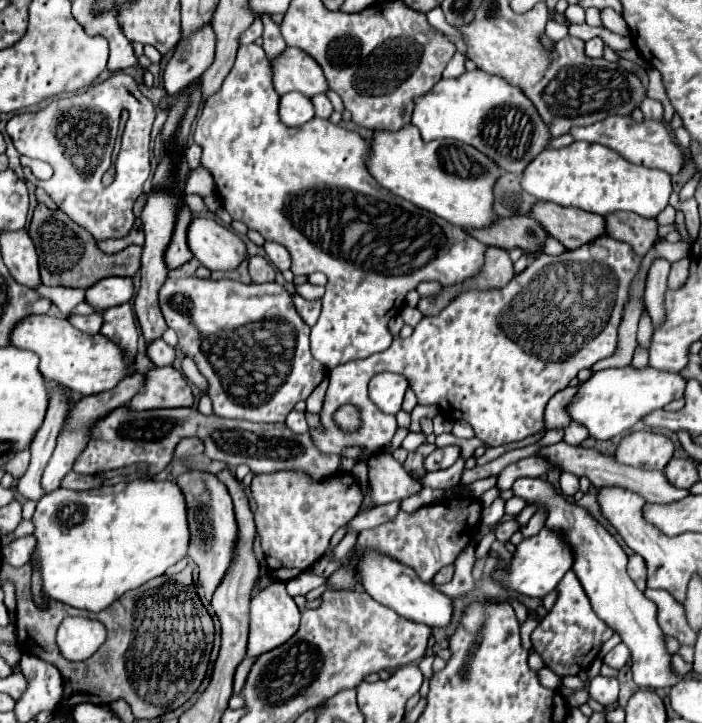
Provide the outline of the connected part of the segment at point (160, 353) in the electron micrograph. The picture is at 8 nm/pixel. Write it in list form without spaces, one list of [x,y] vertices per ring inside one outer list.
[[[156,340],[148,348],[148,358],[154,362],[154,366],[172,366],[176,358],[176,350],[170,348],[164,340]]]

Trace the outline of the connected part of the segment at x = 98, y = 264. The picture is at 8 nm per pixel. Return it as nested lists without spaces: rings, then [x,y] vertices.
[[[38,202],[34,210],[28,232],[36,246],[40,258],[40,276],[46,286],[72,286],[86,290],[106,276],[134,276],[140,268],[142,246],[128,246],[116,256],[104,254],[98,250],[94,236],[88,234],[88,230],[72,222],[68,214],[62,214],[62,210],[50,210],[42,202]]]

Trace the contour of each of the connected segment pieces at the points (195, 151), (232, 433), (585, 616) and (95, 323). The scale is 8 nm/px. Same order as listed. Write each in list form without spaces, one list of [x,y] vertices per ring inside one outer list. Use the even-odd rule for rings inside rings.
[[[192,144],[188,146],[188,150],[185,151],[185,157],[190,169],[194,169],[200,166],[200,146]]]
[[[126,404],[112,410],[110,414],[106,414],[104,418],[98,420],[98,424],[92,428],[92,434],[90,434],[86,448],[74,460],[72,470],[78,474],[102,474],[106,470],[116,470],[116,468],[130,466],[130,464],[146,464],[146,470],[142,470],[142,476],[154,478],[156,474],[160,474],[170,464],[174,448],[184,436],[198,436],[206,444],[204,454],[210,460],[226,462],[232,468],[246,464],[254,474],[266,474],[266,472],[278,472],[278,470],[306,470],[312,478],[326,478],[326,476],[332,476],[338,472],[338,458],[322,454],[314,446],[310,432],[294,434],[284,424],[258,424],[258,422],[248,422],[248,420],[230,420],[230,418],[220,418],[216,414],[202,416],[196,408],[170,408],[170,410],[164,408],[164,410],[134,412],[134,410],[126,410]]]
[[[574,572],[566,574],[558,584],[558,600],[548,616],[536,626],[532,632],[532,646],[542,656],[544,664],[554,670],[560,678],[574,676],[580,670],[586,670],[592,660],[598,656],[600,646],[612,636],[614,632],[602,624],[602,620],[594,614],[584,588],[580,586]]]
[[[94,312],[94,314],[88,314],[88,316],[72,316],[70,322],[86,332],[86,334],[98,334],[100,332],[100,326],[102,326],[102,314],[100,312]]]

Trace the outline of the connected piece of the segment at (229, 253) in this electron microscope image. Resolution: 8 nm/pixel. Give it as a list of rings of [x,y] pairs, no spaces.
[[[196,216],[188,226],[188,246],[208,270],[234,270],[246,260],[246,244],[214,218]]]

